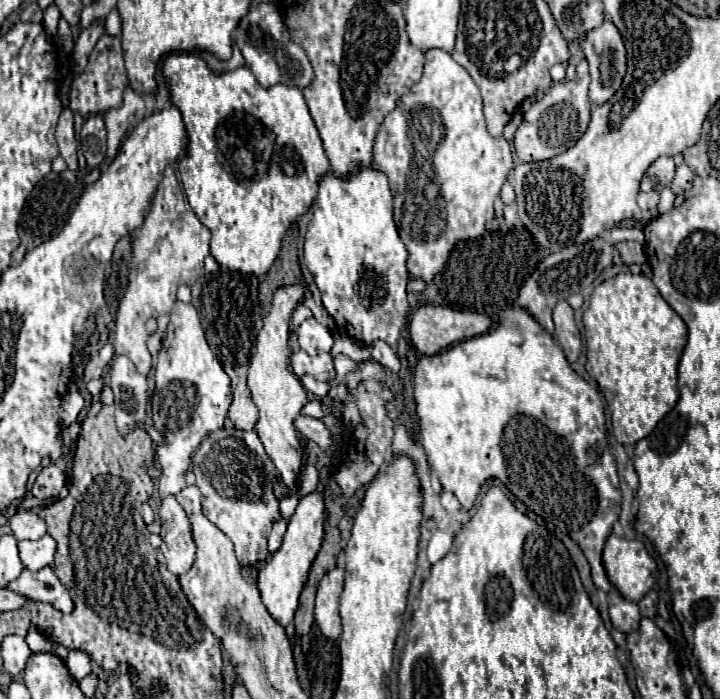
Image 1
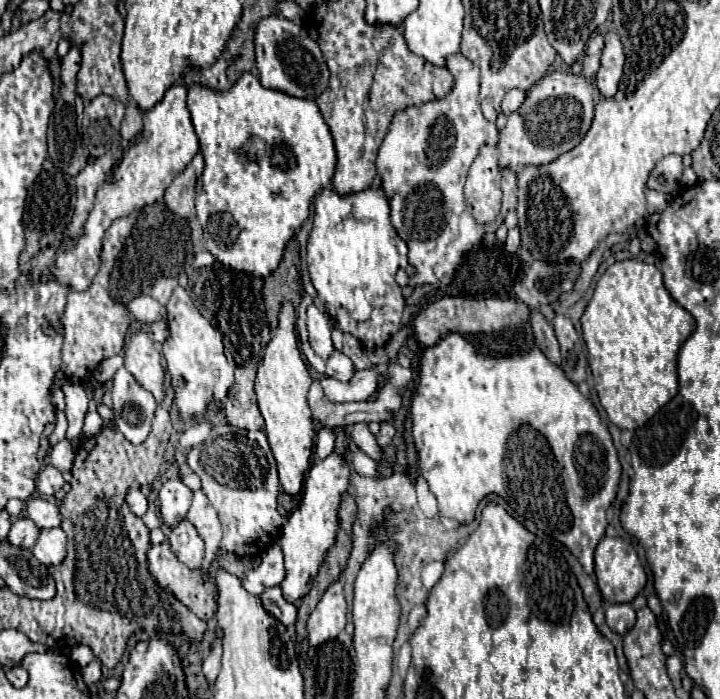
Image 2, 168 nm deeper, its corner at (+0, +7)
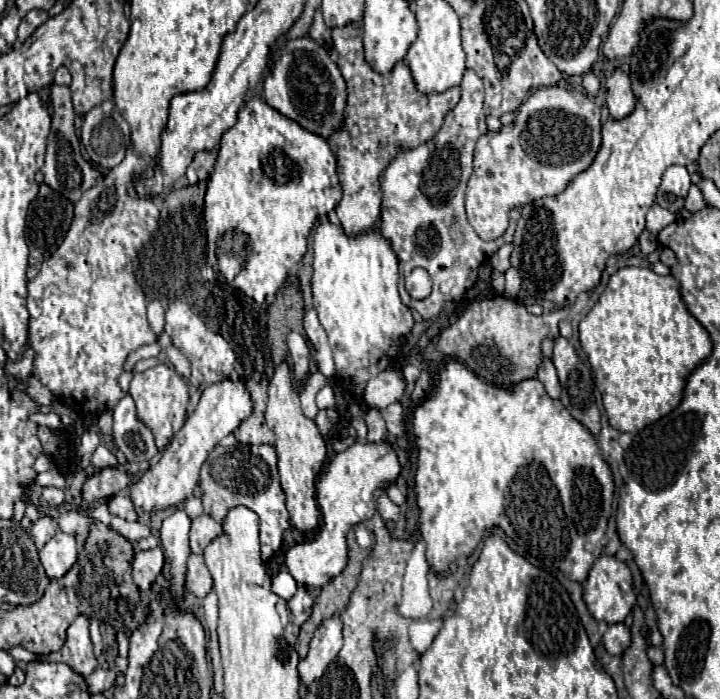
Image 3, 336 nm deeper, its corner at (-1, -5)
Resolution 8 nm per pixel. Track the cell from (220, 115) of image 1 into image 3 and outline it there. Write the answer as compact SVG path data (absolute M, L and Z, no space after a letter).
M250 98L238 112L234 128L222 134L216 148L216 164L204 198L206 220L206 260L218 278L232 288L242 290L256 302L268 304L284 284L288 272L298 266L306 252L306 240L314 222L336 208L342 198L342 186L336 172L336 156L326 138L302 128L298 122L270 108L264 98Z

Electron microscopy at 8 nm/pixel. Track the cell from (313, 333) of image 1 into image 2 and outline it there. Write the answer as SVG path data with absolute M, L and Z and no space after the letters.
M311 304L307 308L307 328L309 328L309 342L311 348L323 358L327 360L333 352L335 346L331 342L331 328L329 328L329 320L323 312L317 310L315 304Z

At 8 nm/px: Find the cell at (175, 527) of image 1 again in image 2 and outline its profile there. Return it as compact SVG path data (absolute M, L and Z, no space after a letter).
M183 520L177 528L169 532L169 544L173 554L189 568L201 568L203 560L203 544L201 536L197 536L197 530L189 520Z

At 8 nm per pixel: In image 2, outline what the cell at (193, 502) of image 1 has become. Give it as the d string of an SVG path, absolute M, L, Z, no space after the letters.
M201 490L193 492L193 504L189 508L187 520L197 528L199 536L205 542L205 560L203 560L205 566L203 568L213 576L216 571L213 556L221 542L221 524L219 524L215 508L211 506L209 498Z

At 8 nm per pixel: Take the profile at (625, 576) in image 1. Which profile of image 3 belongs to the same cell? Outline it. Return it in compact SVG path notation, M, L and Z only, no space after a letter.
M602 554L590 574L588 574L588 580L586 580L586 592L584 592L584 600L588 604L588 610L590 614L600 622L604 620L606 624L616 624L616 622L622 622L630 612L632 608L636 606L636 592L634 592L634 580L632 580L632 572L630 568L616 560L614 556L608 556L608 554Z

